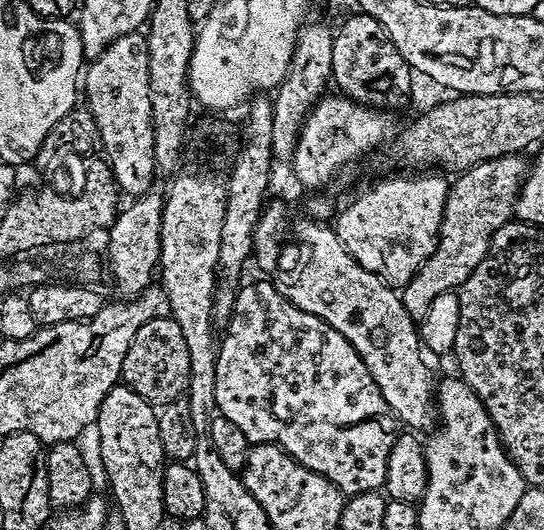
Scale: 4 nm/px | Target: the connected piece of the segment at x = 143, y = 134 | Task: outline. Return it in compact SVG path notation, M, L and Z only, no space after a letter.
M141 33L126 34L112 40L106 50L85 67L84 106L99 129L101 153L114 173L114 185L123 195L151 193L153 186L150 185L156 179L154 121L148 92L148 48Z

